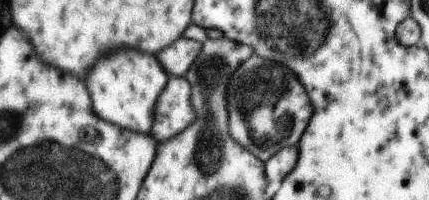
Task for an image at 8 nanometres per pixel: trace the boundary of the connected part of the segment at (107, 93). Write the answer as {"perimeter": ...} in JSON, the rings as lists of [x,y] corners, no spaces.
{"perimeter":[[[126,50],[126,54],[114,54],[114,58],[106,58],[106,62],[98,64],[98,70],[88,78],[88,86],[94,98],[94,110],[100,118],[132,132],[151,134],[156,102],[169,80],[170,75],[154,56]]]}

